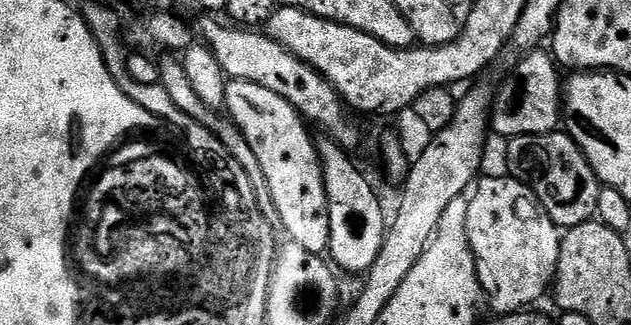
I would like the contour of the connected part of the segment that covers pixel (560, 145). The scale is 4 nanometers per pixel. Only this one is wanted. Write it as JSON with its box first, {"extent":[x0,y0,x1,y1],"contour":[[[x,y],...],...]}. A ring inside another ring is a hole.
{"extent":[507,129,600,229],"contour":[[[557,129],[545,135],[523,135],[507,140],[507,174],[531,189],[538,203],[560,229],[577,227],[597,214],[600,179],[572,136]]]}

